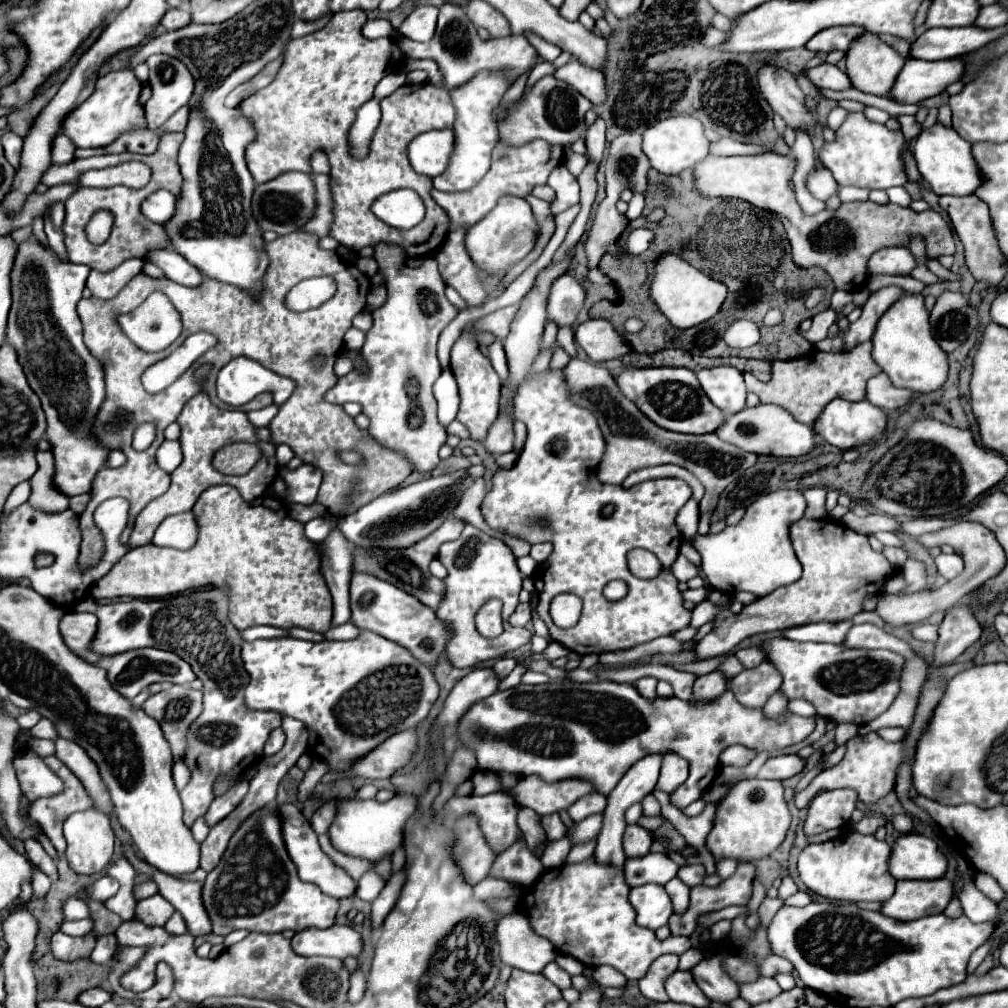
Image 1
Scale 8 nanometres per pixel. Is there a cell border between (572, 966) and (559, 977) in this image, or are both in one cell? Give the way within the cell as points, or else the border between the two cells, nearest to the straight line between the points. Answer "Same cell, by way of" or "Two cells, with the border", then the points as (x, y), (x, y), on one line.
Two cells, with the border (555, 961), (557, 965), (559, 965), (561, 969), (567, 971), (567, 973), (569, 973), (571, 977)

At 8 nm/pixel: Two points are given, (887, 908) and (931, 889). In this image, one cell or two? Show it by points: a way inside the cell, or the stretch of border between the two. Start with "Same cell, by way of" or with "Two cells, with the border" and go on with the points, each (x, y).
Same cell, by way of (913, 901)

